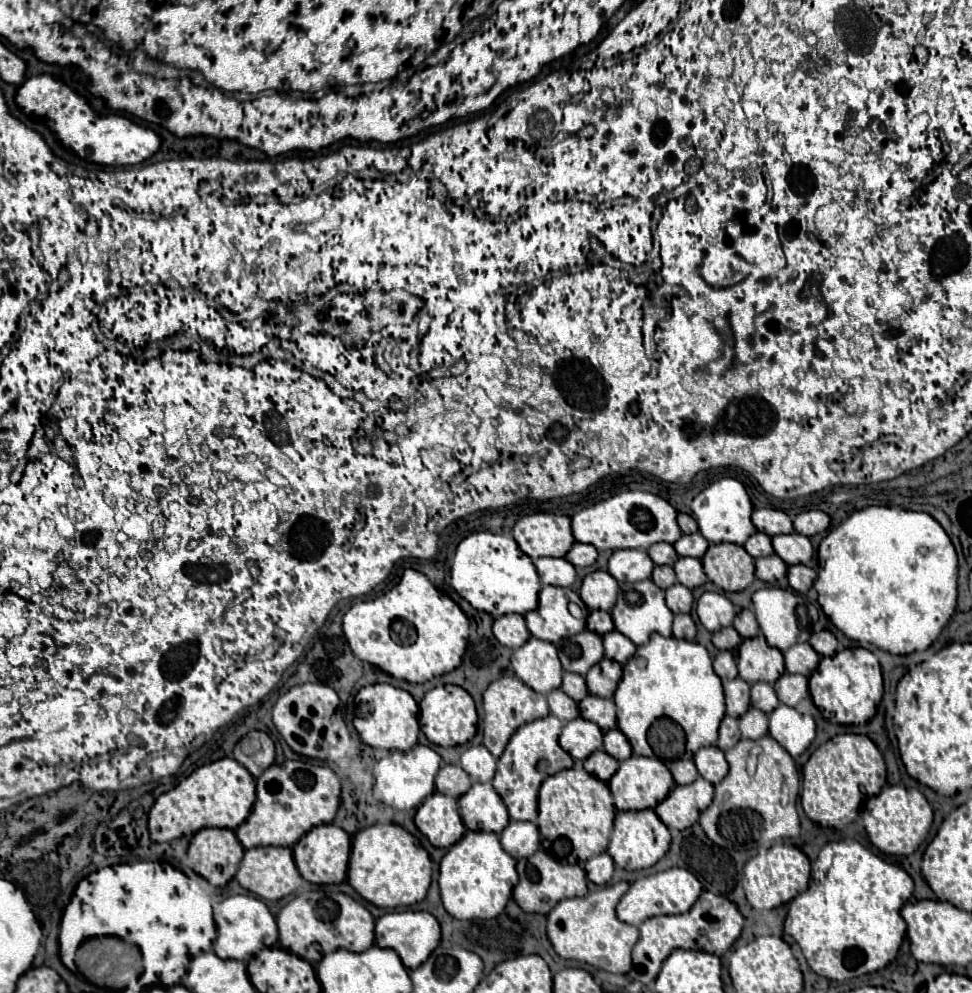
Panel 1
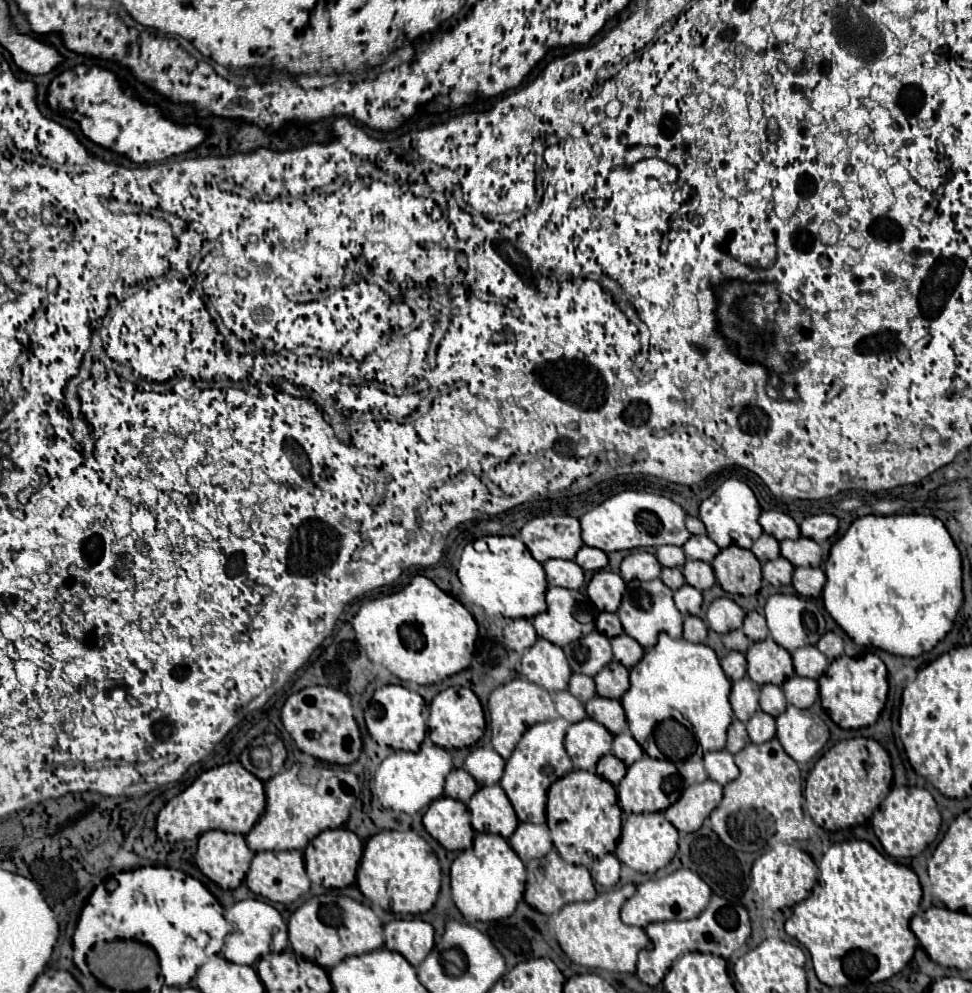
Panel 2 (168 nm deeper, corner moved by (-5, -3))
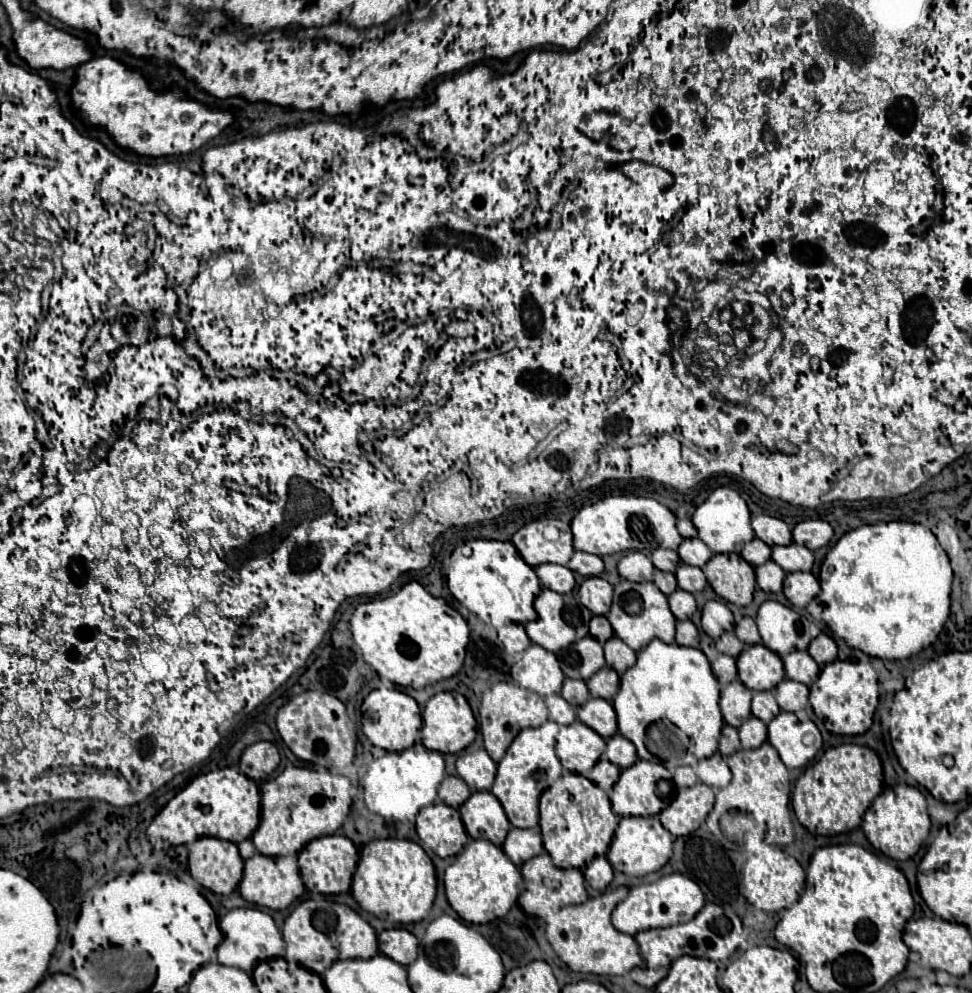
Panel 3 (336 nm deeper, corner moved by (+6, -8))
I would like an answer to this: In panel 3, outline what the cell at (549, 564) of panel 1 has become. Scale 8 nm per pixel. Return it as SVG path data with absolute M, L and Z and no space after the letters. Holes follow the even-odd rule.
M541 564L535 568L537 576L543 584L543 588L549 588L553 592L559 594L569 594L575 586L575 578L573 572L567 566L559 566L559 564Z

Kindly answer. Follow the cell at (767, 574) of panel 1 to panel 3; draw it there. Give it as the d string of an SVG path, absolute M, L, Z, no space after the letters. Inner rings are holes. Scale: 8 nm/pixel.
M769 560L769 562L755 568L755 578L757 578L757 586L761 590L765 590L765 592L781 592L785 572L781 570L781 566L777 566L773 560Z

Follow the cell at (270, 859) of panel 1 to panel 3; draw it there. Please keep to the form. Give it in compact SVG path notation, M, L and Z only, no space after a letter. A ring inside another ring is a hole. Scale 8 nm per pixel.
M255 854L245 860L245 872L239 884L239 892L251 904L265 906L271 910L283 910L305 892L305 886L301 882L295 858L265 858L263 854Z

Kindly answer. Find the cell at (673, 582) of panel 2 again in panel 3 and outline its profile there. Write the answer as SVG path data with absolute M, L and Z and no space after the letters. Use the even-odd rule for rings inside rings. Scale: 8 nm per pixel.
M655 570L655 580L653 580L655 584L657 584L657 588L665 594L665 596L669 596L675 588L677 588L677 580L675 580L675 574L669 574L669 572L661 572L661 570Z

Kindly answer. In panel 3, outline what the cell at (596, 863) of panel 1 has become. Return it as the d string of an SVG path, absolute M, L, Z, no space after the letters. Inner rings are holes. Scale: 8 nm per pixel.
M605 856L595 858L583 874L585 874L585 882L595 890L605 890L613 880L613 868L609 866L609 860Z

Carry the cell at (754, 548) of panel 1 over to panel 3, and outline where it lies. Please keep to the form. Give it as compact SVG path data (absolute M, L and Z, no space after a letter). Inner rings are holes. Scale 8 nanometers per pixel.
M753 538L751 542L747 542L747 544L743 546L741 556L755 568L755 566L765 564L765 562L771 558L771 548L769 548L765 542L761 542L759 538Z

